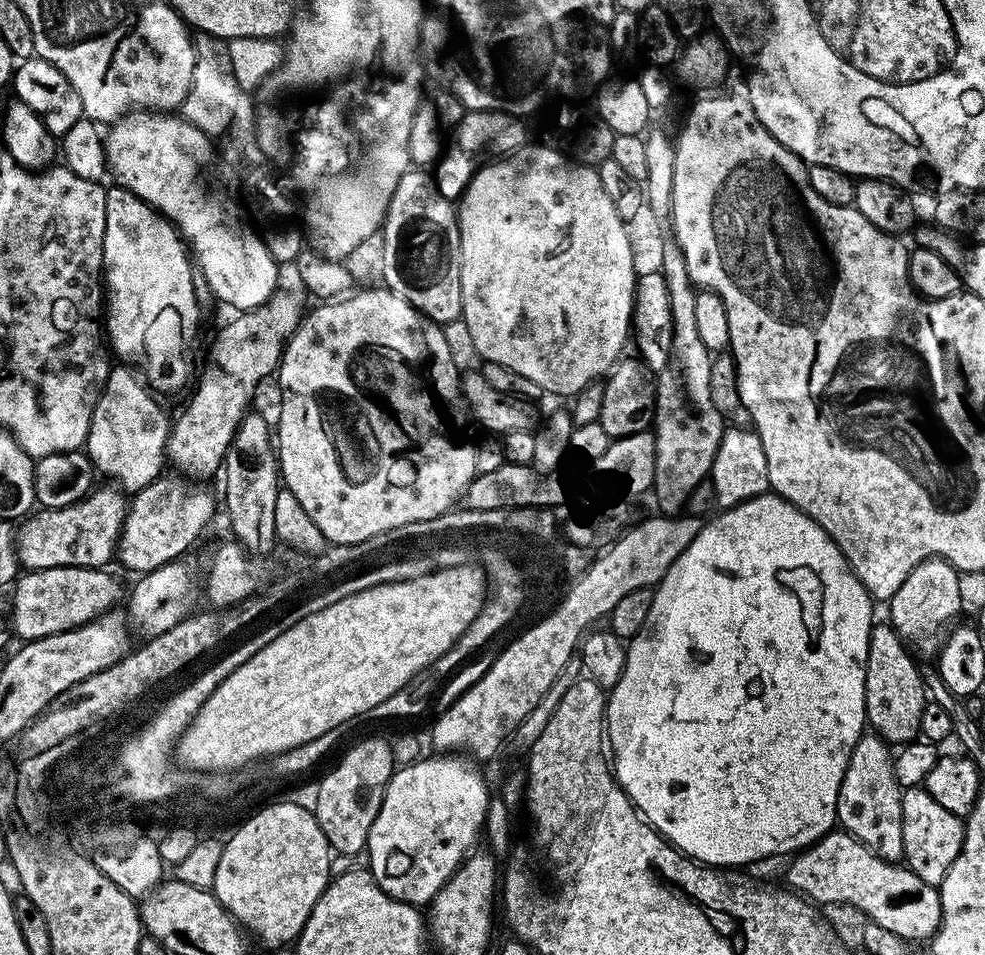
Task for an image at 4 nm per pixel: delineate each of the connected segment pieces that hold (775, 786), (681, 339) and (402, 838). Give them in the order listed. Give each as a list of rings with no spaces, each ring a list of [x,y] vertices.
[[[775,494],[755,496],[741,504],[735,504],[733,508],[725,508],[712,521],[705,523],[699,534],[682,550],[682,554],[668,568],[668,573],[655,585],[652,593],[652,605],[650,614],[646,618],[644,628],[638,635],[633,636],[627,645],[628,657],[626,666],[622,670],[622,678],[607,693],[606,696],[606,744],[610,749],[610,767],[617,782],[624,793],[629,796],[636,805],[637,812],[647,820],[664,839],[671,842],[673,848],[680,849],[685,856],[691,856],[693,860],[709,866],[744,866],[740,864],[752,864],[755,860],[764,860],[767,856],[784,856],[799,853],[805,848],[811,848],[816,841],[821,840],[828,832],[833,831],[837,823],[836,803],[838,802],[838,790],[842,786],[842,778],[846,766],[850,762],[850,754],[856,743],[866,732],[866,717],[864,714],[864,695],[866,694],[866,654],[870,642],[870,630],[874,623],[872,607],[874,601],[868,591],[862,586],[862,582],[852,573],[848,560],[838,550],[838,546],[800,508],[795,508],[788,500]]]
[[[668,238],[663,249],[662,274],[670,291],[674,315],[674,346],[671,360],[656,376],[656,407],[652,433],[655,440],[655,468],[652,495],[663,515],[675,515],[687,503],[689,494],[711,473],[714,454],[725,430],[723,416],[714,406],[710,381],[713,353],[699,335],[695,317],[696,288],[686,270],[685,256],[675,239]]]
[[[432,754],[429,760],[419,758],[412,764],[405,764],[397,767],[392,773],[390,782],[384,791],[382,798],[382,806],[378,810],[378,814],[374,818],[374,826],[370,826],[370,834],[368,835],[368,868],[372,876],[376,879],[376,884],[390,898],[402,901],[403,904],[411,904],[413,906],[427,906],[438,894],[438,890],[442,890],[442,886],[452,875],[457,872],[460,865],[464,863],[466,857],[473,851],[472,843],[476,840],[476,835],[481,835],[482,829],[485,827],[487,818],[488,799],[490,790],[488,784],[484,781],[484,776],[478,769],[472,768],[473,761],[465,758],[460,754]]]

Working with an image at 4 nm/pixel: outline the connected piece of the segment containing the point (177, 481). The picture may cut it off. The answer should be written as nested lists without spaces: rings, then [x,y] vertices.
[[[161,474],[156,477],[155,480],[152,480],[150,483],[146,485],[142,491],[135,493],[131,497],[130,503],[127,505],[126,511],[124,513],[124,525],[120,530],[120,538],[118,541],[118,560],[120,558],[121,562],[125,564],[128,568],[133,568],[136,571],[136,574],[143,574],[145,572],[153,572],[156,568],[161,568],[163,564],[168,564],[171,560],[179,560],[185,554],[184,551],[187,550],[188,547],[191,546],[192,543],[195,542],[196,539],[199,538],[200,535],[204,532],[204,527],[207,526],[208,523],[212,520],[212,515],[215,514],[216,508],[218,512],[218,500],[211,496],[210,493],[207,492],[206,489],[203,488],[203,483],[193,482],[191,479],[185,478],[179,474],[171,474],[172,476],[167,476],[167,474]]]

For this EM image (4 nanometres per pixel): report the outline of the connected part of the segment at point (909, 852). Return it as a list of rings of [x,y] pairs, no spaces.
[[[923,787],[907,789],[902,795],[902,842],[904,860],[922,882],[939,886],[963,848],[965,821],[934,802]]]

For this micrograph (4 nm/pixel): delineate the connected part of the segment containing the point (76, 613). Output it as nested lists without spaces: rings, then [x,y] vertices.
[[[51,568],[50,570],[25,571],[11,585],[12,592],[12,628],[11,631],[21,637],[21,641],[37,640],[53,636],[59,632],[65,632],[71,628],[76,628],[80,624],[89,624],[96,617],[104,615],[105,612],[115,609],[116,604],[121,603],[120,580],[116,576],[111,576],[104,568]]]

